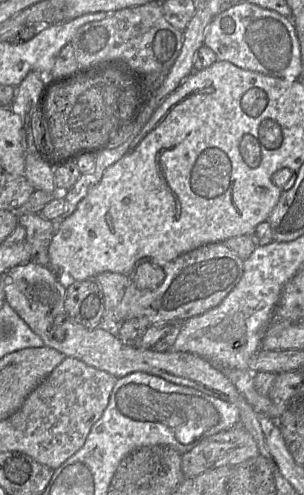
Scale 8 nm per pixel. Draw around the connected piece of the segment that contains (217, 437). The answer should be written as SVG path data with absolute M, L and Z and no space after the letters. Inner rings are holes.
M241 422L211 435L181 455L186 478L195 477L220 466L233 467L260 455L253 436Z

